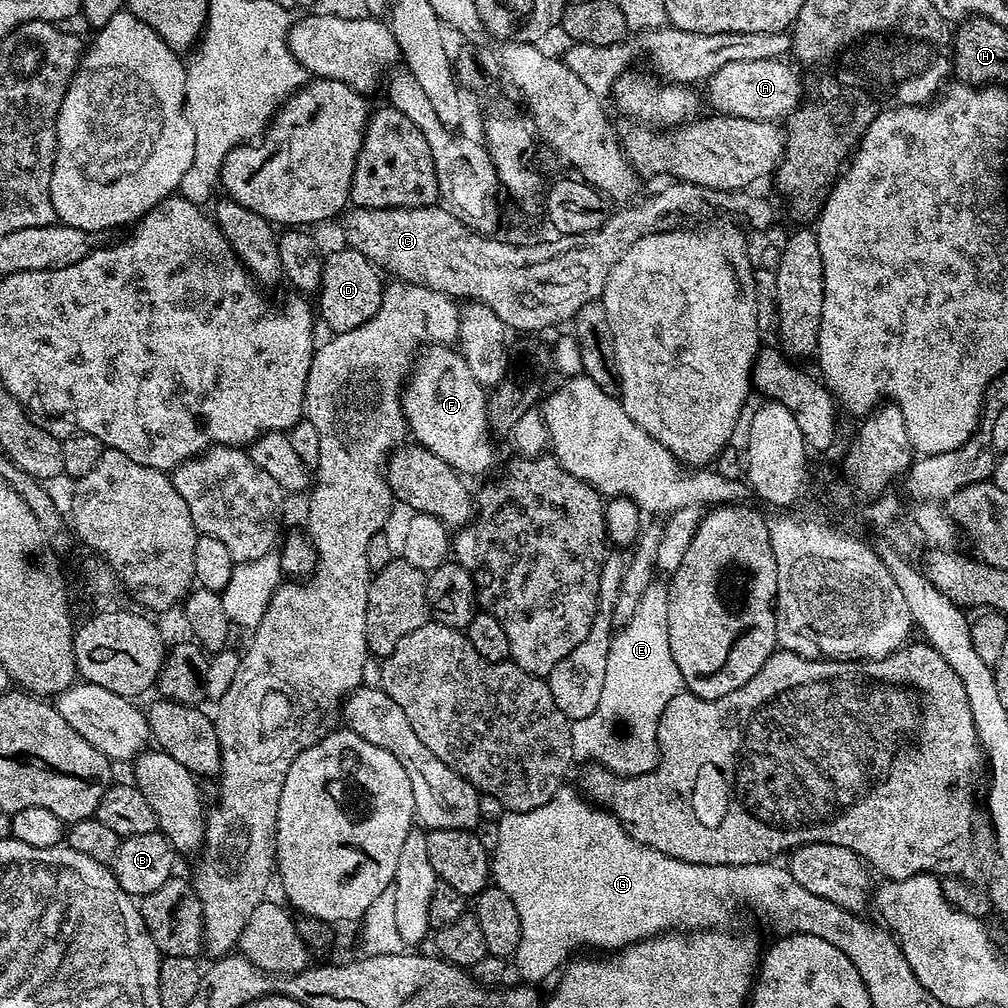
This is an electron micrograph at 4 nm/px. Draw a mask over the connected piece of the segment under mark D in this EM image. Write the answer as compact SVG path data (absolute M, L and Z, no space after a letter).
M341 246L337 252L327 253L324 256L324 269L322 270L322 282L318 289L320 296L320 308L318 304L318 316L332 327L333 333L354 330L374 314L378 314L378 306L384 301L385 281L380 281L381 273L377 265L356 248Z

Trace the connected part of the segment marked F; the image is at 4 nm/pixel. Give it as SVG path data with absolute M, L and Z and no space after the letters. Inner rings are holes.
M430 344L425 352L407 377L400 397L411 439L465 477L480 476L490 471L496 460L489 435L486 388L474 378L455 347Z

